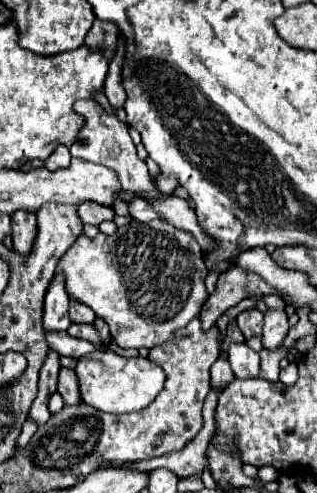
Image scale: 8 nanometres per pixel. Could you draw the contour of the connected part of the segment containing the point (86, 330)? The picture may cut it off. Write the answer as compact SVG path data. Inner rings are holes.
M72 323L66 333L70 333L70 337L82 337L82 339L88 339L88 341L102 343L96 329L94 329L94 325L76 325L76 323Z

